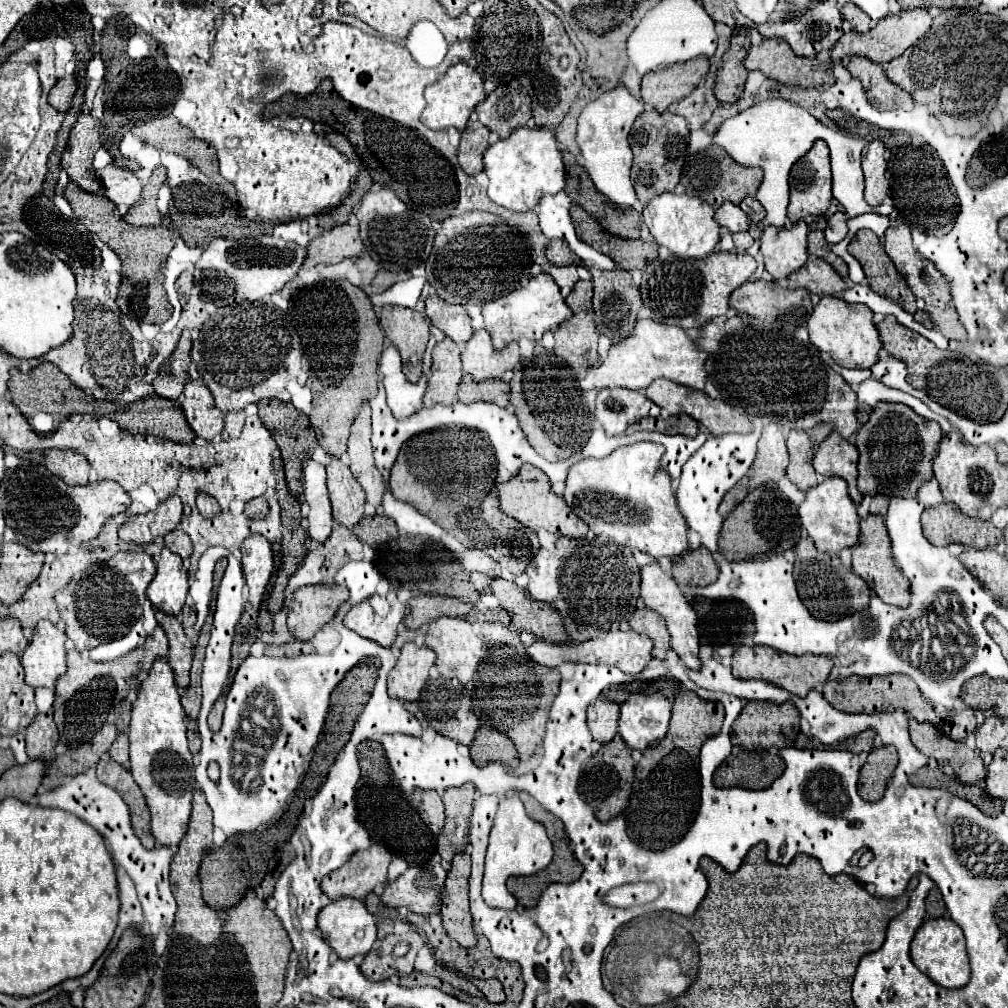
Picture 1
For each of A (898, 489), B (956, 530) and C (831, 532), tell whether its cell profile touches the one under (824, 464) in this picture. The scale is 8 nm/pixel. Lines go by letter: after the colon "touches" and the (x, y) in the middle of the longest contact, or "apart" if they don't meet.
A: touches (857, 470)
B: apart
C: touches (846, 484)

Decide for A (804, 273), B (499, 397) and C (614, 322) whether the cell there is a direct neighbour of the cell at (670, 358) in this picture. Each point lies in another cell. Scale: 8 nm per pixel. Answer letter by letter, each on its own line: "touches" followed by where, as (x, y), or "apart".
A: apart
B: apart
C: touches (628, 333)

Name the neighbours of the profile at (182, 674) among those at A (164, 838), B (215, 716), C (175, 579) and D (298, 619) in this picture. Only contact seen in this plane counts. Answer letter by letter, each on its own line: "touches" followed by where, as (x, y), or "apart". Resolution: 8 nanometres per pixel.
A: touches (172, 670)
B: apart
C: touches (164, 611)
D: apart

